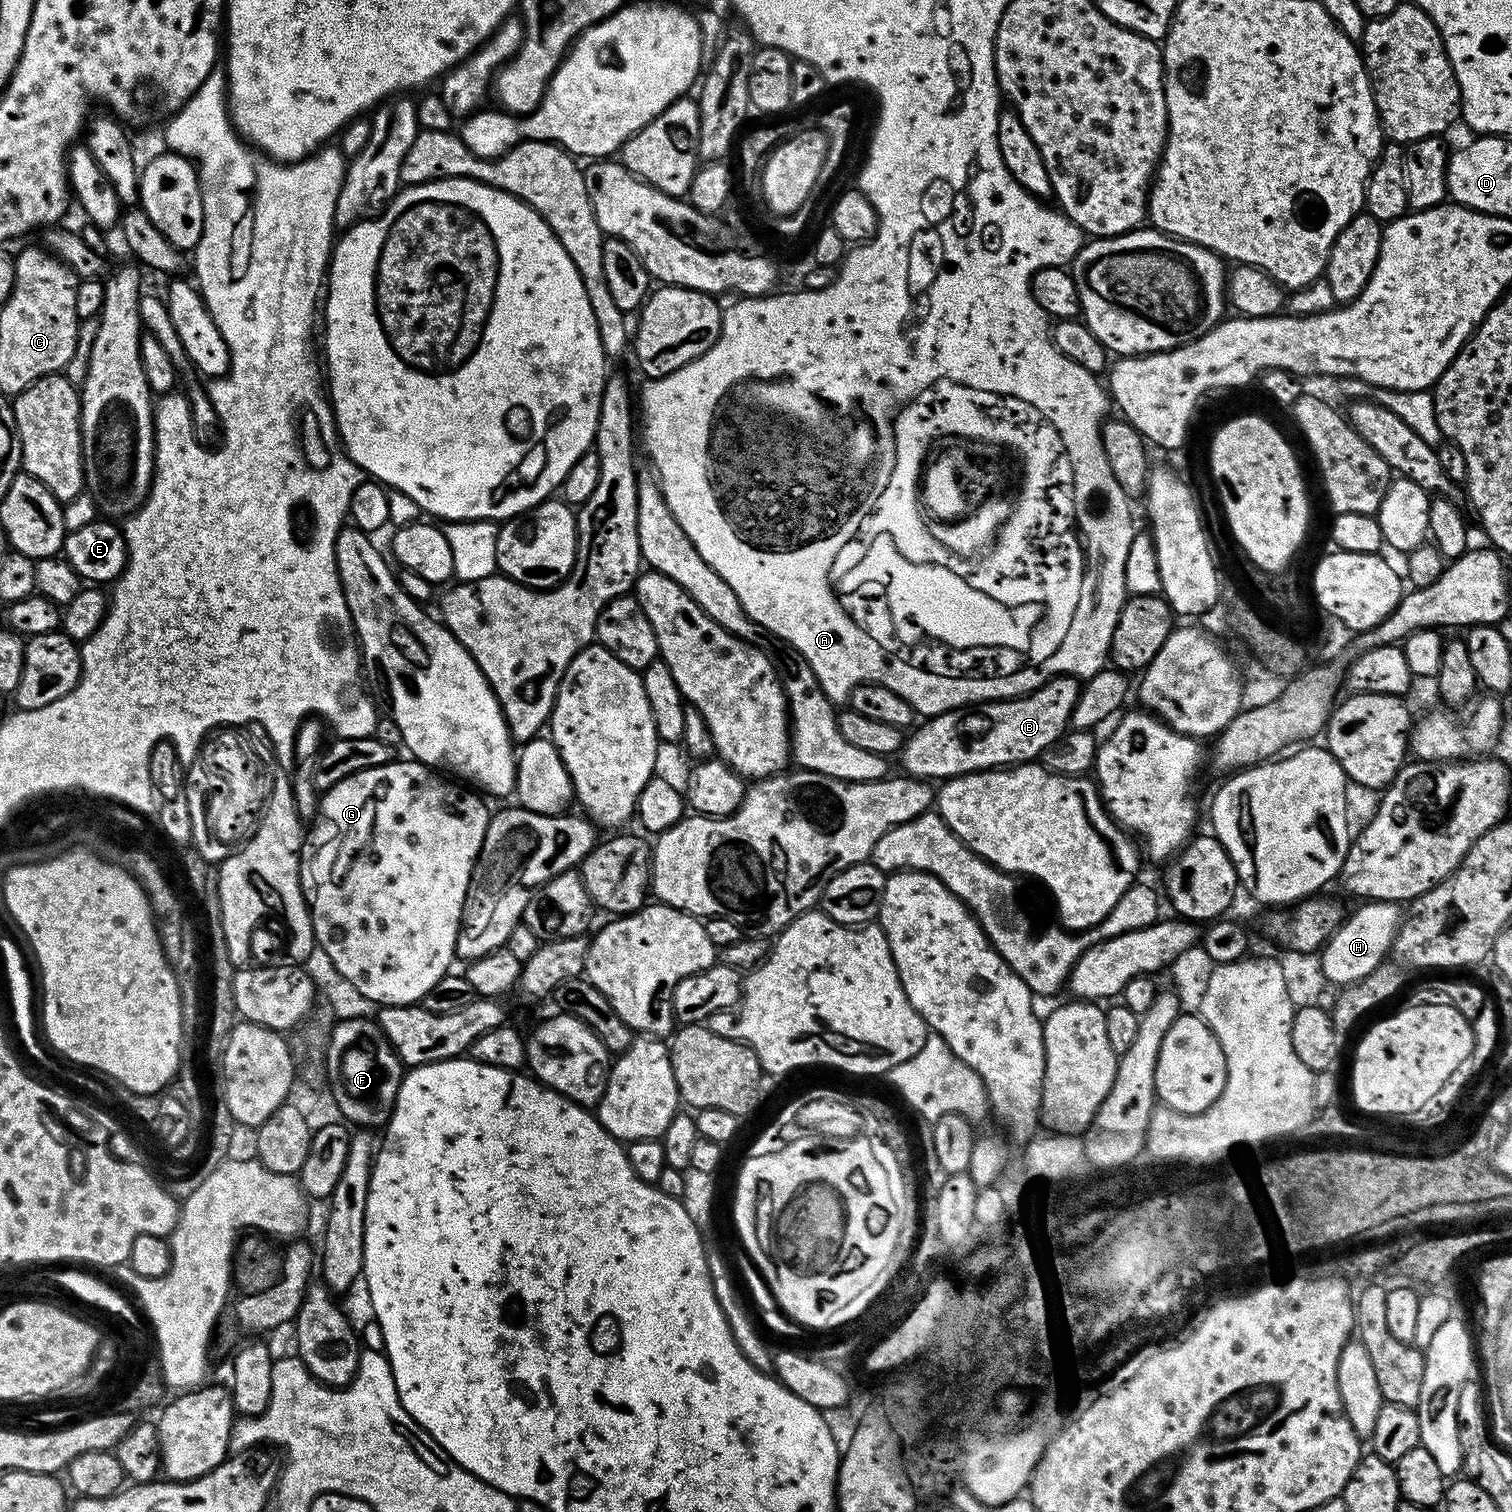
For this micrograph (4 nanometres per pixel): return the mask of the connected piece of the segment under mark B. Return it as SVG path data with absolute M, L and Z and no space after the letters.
M1057 678L1041 683L1024 696L1024 702L1022 696L1016 696L1013 700L989 700L987 704L943 712L925 719L924 725L920 729L917 727L911 733L913 736L909 735L905 739L898 760L904 763L903 771L909 777L929 782L943 782L953 776L964 776L967 772L986 772L993 768L1027 764L1035 761L1058 737L1064 735L1072 718L1073 701L1076 700L1077 693L1078 684L1075 679Z

